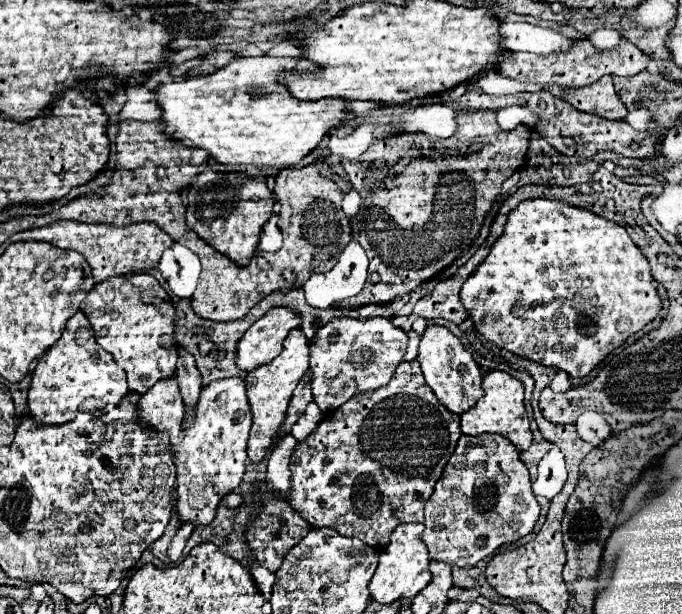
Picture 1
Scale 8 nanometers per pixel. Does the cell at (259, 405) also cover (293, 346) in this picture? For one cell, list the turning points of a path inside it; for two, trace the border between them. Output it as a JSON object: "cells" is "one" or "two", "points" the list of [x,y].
{"cells":"one","points":[[272,402],[272,393],[280,371],[293,360]]}

